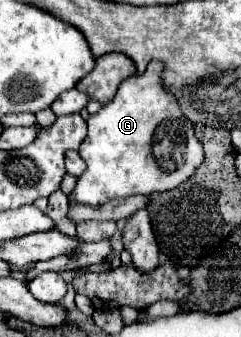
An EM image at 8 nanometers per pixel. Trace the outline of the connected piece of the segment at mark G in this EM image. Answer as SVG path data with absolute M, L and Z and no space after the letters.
M151 62L147 70L139 76L131 76L125 82L121 82L115 100L105 104L95 116L89 116L89 134L81 142L79 156L87 164L85 172L77 178L77 184L73 192L69 194L69 200L73 204L83 204L97 208L109 200L131 196L131 194L153 194L163 190L173 190L177 184L185 182L201 164L203 160L203 148L199 140L195 138L193 124L181 118L179 104L173 96L169 96L161 88L161 62Z

